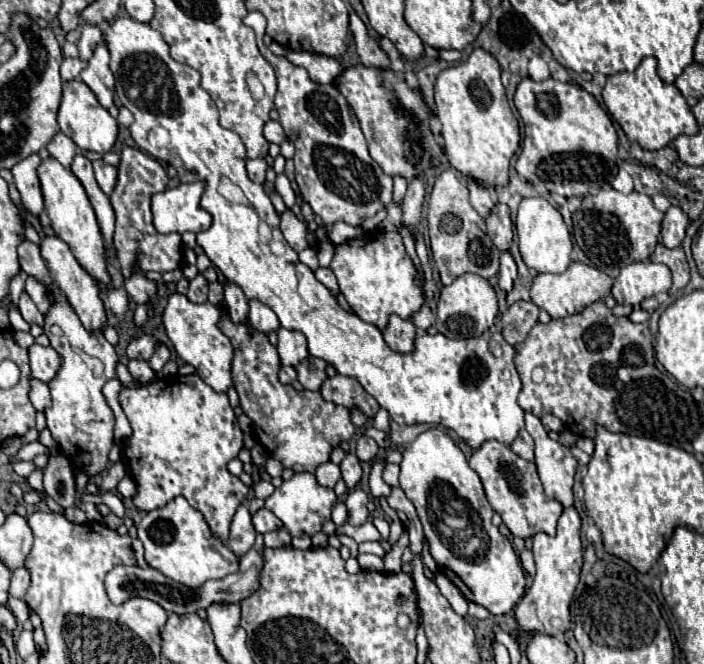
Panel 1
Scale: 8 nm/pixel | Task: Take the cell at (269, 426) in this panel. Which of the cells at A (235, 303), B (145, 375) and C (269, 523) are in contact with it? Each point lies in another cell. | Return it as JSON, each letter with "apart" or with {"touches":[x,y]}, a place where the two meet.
{"A":{"touches":[231,319]},"B":"apart","C":"apart"}

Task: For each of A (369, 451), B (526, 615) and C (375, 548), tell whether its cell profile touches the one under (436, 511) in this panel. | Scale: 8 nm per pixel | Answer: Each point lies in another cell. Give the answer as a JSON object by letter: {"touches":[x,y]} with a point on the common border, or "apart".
{"A":"apart","B":{"touches":[519,601]},"C":"apart"}

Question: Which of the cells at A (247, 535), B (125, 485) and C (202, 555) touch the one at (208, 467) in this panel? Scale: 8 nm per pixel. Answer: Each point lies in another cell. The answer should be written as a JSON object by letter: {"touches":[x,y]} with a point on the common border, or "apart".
{"A":{"touches":[232,518]},"B":{"touches":[136,485]},"C":{"touches":[196,509]}}

